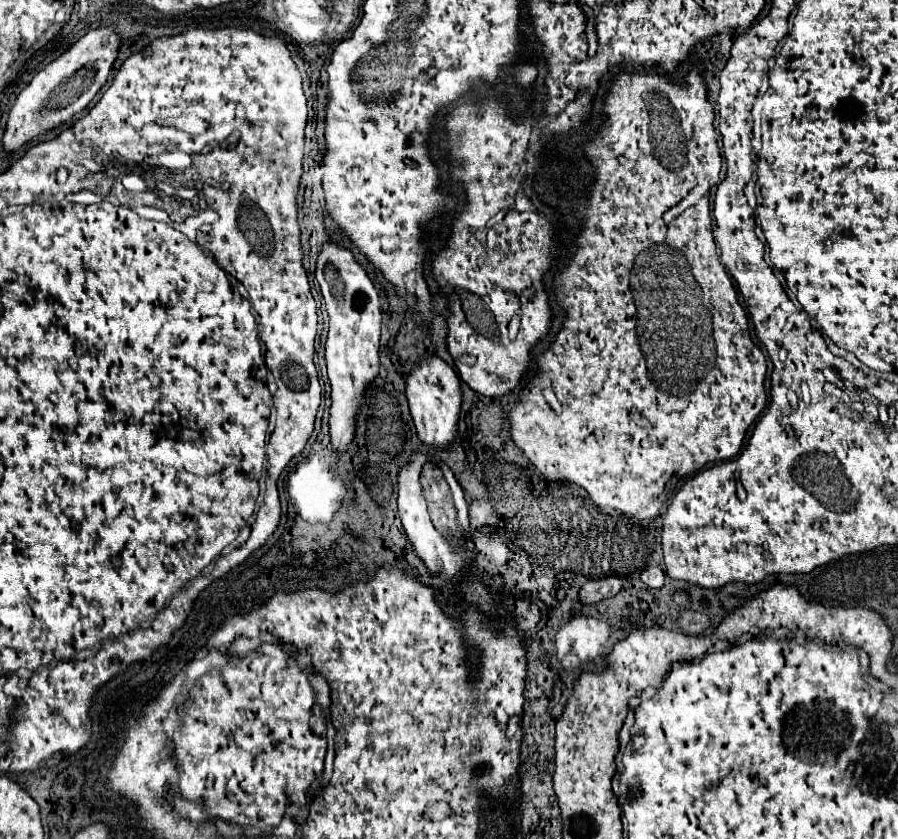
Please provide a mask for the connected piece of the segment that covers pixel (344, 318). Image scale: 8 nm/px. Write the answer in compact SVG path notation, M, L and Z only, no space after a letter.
M323 242L317 254L315 278L319 282L325 308L329 312L329 330L325 342L327 374L331 382L331 416L329 434L337 448L347 448L355 434L355 414L363 402L365 388L373 382L379 370L379 330L381 308L379 294L367 272L357 264L353 252L335 242Z

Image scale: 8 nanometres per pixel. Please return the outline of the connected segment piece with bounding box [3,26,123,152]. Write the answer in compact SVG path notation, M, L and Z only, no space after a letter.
M101 26L101 28L89 30L67 52L63 52L59 58L49 62L41 72L37 72L31 84L17 96L17 102L13 104L9 112L3 146L9 152L13 152L21 148L25 142L33 140L35 136L83 112L89 106L89 102L95 98L95 94L105 86L107 76L113 68L113 62L117 60L121 42L123 40L115 32L115 28Z

